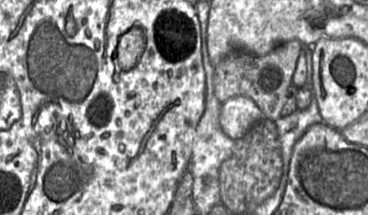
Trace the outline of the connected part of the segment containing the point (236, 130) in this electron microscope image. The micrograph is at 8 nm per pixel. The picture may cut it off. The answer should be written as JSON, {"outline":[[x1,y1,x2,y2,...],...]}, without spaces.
{"outline":[[235,96,221,104,220,126,224,134,233,140,241,139,264,118,262,110,246,96]]}

